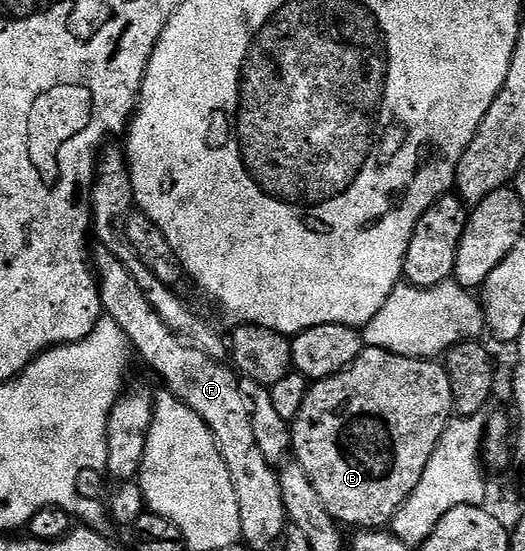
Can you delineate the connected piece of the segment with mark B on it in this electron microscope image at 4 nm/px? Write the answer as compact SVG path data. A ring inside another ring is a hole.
M365 347L358 357L340 373L317 380L309 388L306 399L302 403L302 411L298 411L296 420L290 425L292 431L291 452L294 454L295 461L302 467L302 471L306 471L314 491L318 491L318 499L322 499L326 511L336 522L344 527L357 525L355 528L360 531L380 531L391 526L395 513L406 503L411 492L414 491L414 487L418 486L418 481L422 478L422 473L426 470L426 465L429 463L431 455L434 454L434 449L438 446L443 431L446 430L448 422L453 417L451 379L448 378L448 371L439 360L403 357L402 355L394 355L390 351Z

